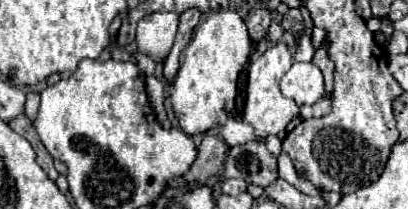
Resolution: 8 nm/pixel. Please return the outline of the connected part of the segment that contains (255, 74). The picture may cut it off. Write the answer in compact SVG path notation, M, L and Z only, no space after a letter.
M284 42L270 46L258 60L252 60L248 66L248 82L246 88L246 106L244 106L244 122L252 124L258 138L266 138L270 134L278 134L286 130L288 122L298 116L300 108L292 98L282 96L280 78L292 66L292 54Z

